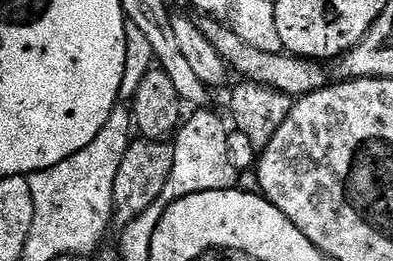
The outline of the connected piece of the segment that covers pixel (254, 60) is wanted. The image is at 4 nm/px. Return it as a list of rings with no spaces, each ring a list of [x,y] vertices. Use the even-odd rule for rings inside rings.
[[[203,19],[198,22],[199,30],[217,47],[217,51],[227,60],[228,66],[235,69],[240,74],[240,78],[248,81],[256,81],[262,85],[273,87],[282,93],[288,93],[293,99],[303,97],[306,93],[312,93],[328,84],[329,77],[323,74],[324,66],[318,61],[304,59],[286,52],[270,53],[269,51],[259,51],[257,47],[249,47],[245,39],[241,39],[226,24],[215,19]]]

